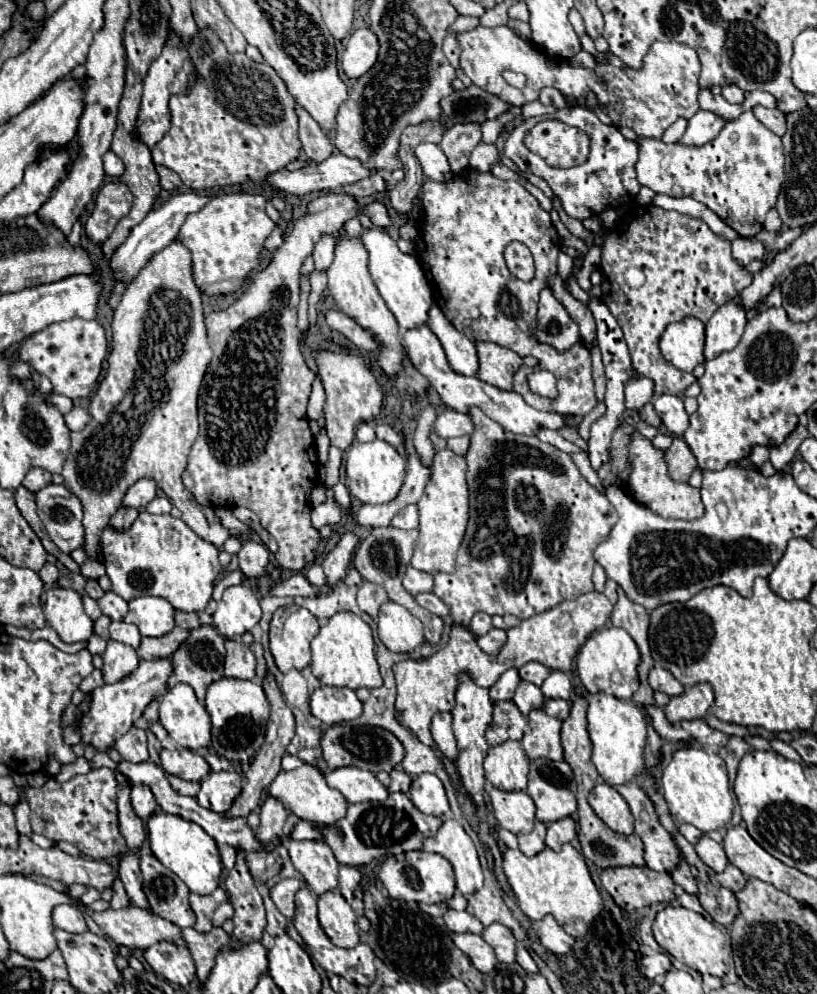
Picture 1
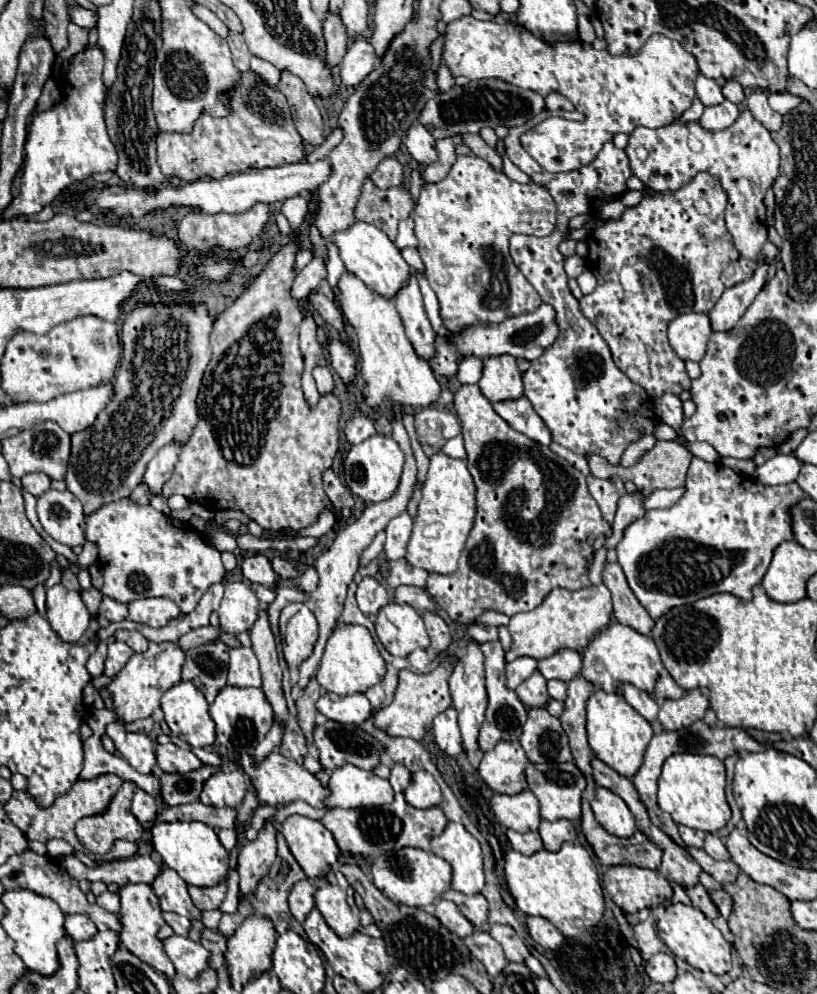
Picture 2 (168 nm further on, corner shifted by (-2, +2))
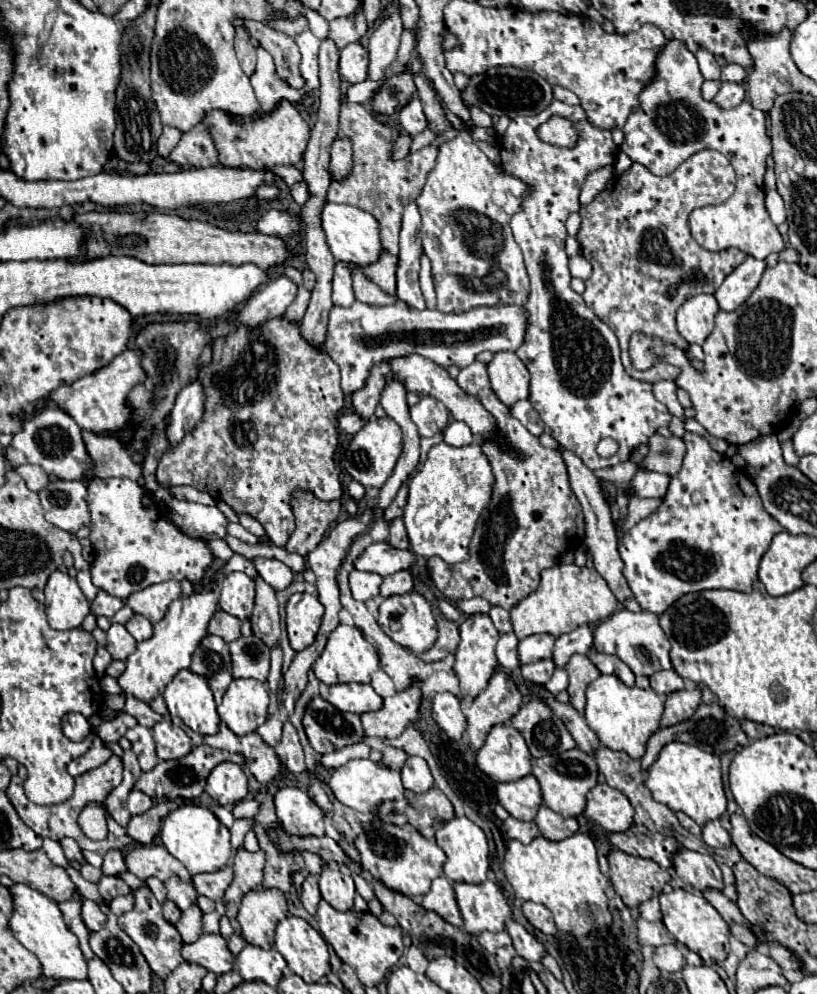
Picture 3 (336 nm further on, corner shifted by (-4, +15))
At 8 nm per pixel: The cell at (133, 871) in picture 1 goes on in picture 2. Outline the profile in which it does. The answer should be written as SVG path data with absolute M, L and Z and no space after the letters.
M127 884L119 890L121 896L121 922L123 922L123 932L121 932L121 944L133 952L137 958L141 958L143 962L147 962L149 966L153 966L157 972L167 974L169 978L175 976L175 968L171 964L171 960L167 958L167 954L163 952L163 944L157 940L157 930L165 924L163 920L163 912L159 908L159 898L155 896L155 892L151 890L149 884Z

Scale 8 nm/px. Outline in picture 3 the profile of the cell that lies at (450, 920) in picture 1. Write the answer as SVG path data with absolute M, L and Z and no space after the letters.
M437 877L431 885L431 891L423 897L421 903L423 909L435 911L439 917L443 917L447 923L461 927L461 913L457 909L457 899L453 893L453 883L445 877Z

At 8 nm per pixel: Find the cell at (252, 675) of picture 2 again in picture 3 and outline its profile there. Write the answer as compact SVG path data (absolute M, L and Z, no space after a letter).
M255 635L239 637L231 643L231 659L233 659L233 677L251 677L261 683L267 681L269 675L269 647Z

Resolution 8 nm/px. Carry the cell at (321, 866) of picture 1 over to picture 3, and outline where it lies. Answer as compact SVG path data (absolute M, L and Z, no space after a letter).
M281 787L275 797L275 809L279 823L287 833L293 835L325 835L323 811L313 803L313 799L299 787Z

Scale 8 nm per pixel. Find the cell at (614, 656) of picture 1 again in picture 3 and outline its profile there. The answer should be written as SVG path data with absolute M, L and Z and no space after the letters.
M627 609L615 611L609 615L601 625L595 629L595 649L601 653L613 653L617 655L635 675L647 675L651 677L657 671L673 669L669 659L669 639L659 627L659 617L649 611L631 613Z

